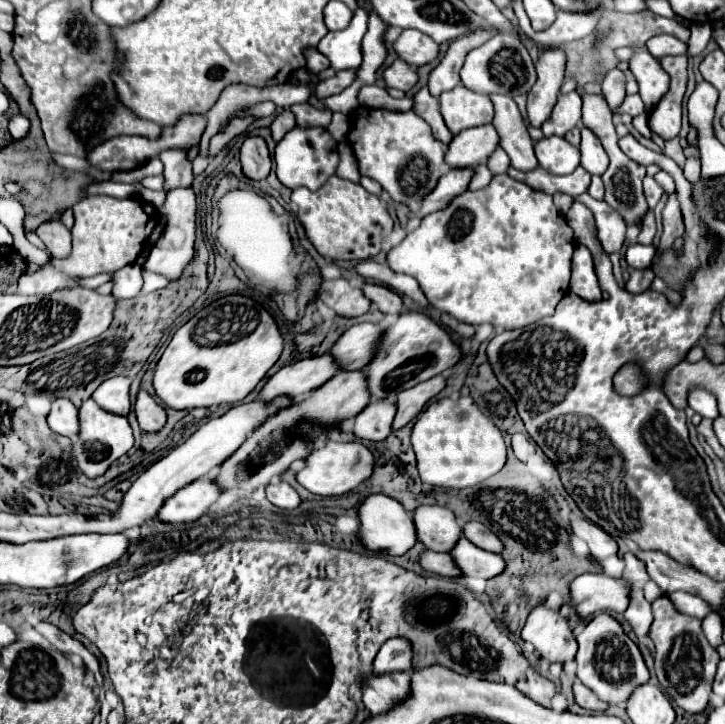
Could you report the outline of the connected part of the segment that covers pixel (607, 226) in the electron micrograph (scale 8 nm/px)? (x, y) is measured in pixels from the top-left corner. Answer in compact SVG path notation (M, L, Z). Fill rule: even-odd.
M581 194L575 200L581 200L583 204L587 204L591 208L591 212L595 216L597 230L599 230L599 240L601 240L601 246L605 248L605 252L607 254L619 252L623 242L625 242L625 230L627 230L619 212L613 210L605 202L599 202L599 200L591 198L589 194Z

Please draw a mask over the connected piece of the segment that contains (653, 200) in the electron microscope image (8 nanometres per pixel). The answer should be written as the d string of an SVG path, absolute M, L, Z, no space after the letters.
M645 176L645 180L643 180L643 186L645 186L645 198L647 198L647 202L649 202L649 208L653 210L655 208L655 204L659 202L659 198L663 196L663 186L661 184L657 184L655 182L655 178L651 178L651 176Z

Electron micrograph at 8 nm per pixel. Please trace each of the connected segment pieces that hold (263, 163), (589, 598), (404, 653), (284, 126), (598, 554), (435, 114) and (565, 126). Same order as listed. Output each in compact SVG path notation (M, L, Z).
M259 136L245 138L241 152L239 152L239 160L241 160L243 174L249 180L263 180L263 178L267 178L267 174L271 170L271 158L269 158L267 144Z
M603 572L583 574L571 584L571 598L579 616L595 612L625 612L631 586L625 578L611 578Z
M403 636L389 638L381 646L377 658L373 660L375 674L393 672L393 670L409 670L411 668L411 658L413 658L413 652L411 652L409 640L405 640Z
M283 110L283 112L273 120L273 124L271 124L269 128L271 128L271 136L273 136L273 140L279 142L289 130L295 128L295 118L293 118L293 114L291 114L289 110Z
M581 520L581 522L573 524L573 534L587 542L589 554L597 560L605 560L609 556L615 556L619 550L617 542L603 528L599 528L597 524L593 524L589 520Z
M421 88L421 90L415 94L413 112L417 112L423 120L427 120L427 124L429 124L431 130L433 130L433 136L435 136L437 140L441 140L445 146L453 140L453 134L449 132L449 128L445 128L445 122L443 122L443 118L441 118L439 102L437 102L437 98L433 98L433 96L429 94L427 88Z
M569 92L559 96L551 118L541 126L545 136L565 136L573 130L581 120L581 96L577 92Z

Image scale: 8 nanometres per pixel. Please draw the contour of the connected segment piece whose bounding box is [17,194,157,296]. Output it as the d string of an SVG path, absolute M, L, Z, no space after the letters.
M97 194L85 196L75 204L75 224L73 232L73 250L63 260L49 260L33 274L24 274L19 278L17 293L21 295L47 296L61 288L77 288L79 278L89 278L101 272L115 272L127 264L133 264L143 244L147 242L151 230L157 224L157 210L145 200L119 200L113 196Z

